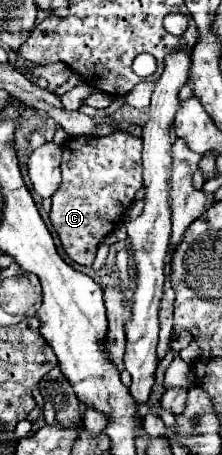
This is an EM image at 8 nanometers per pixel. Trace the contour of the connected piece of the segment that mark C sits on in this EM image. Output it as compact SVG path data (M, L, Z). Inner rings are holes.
M122 132L110 136L68 136L62 144L60 170L62 170L62 184L58 192L52 194L50 220L60 236L66 254L82 266L92 266L96 256L96 246L104 240L106 234L110 234L116 228L118 222L122 222L122 216L132 204L134 194L142 188L140 138Z

